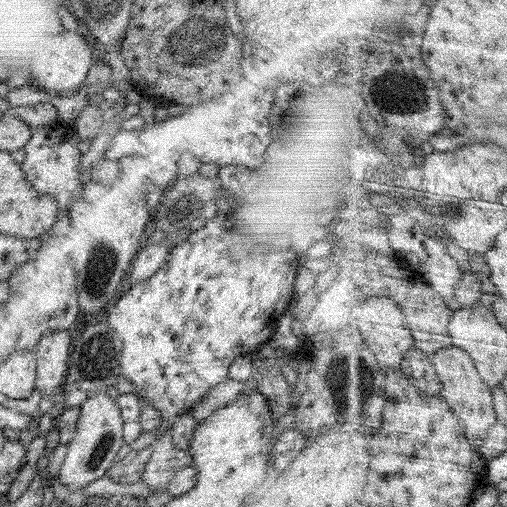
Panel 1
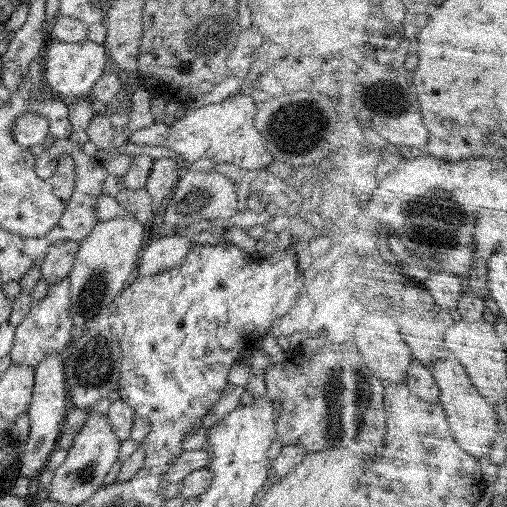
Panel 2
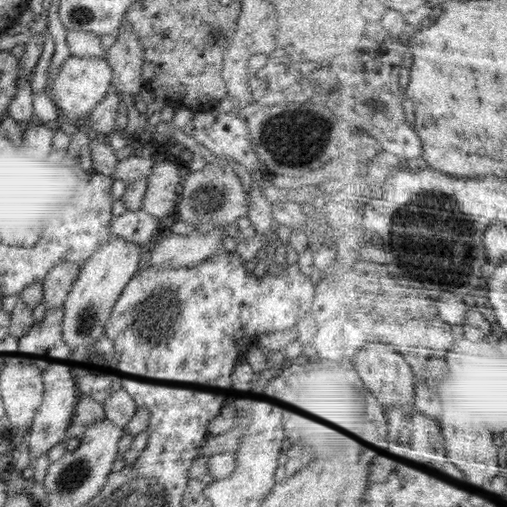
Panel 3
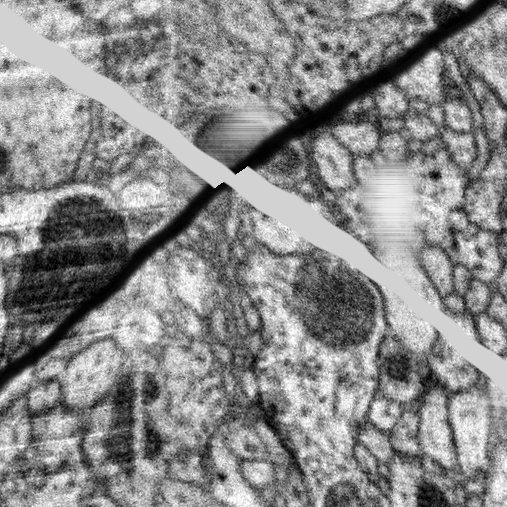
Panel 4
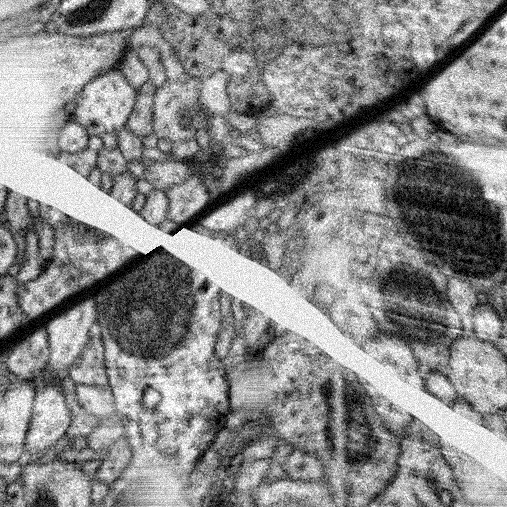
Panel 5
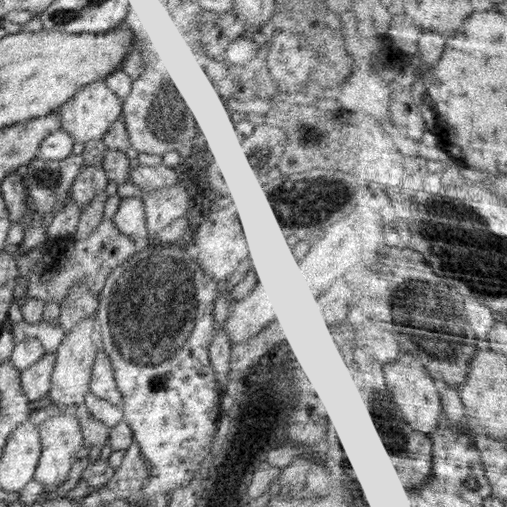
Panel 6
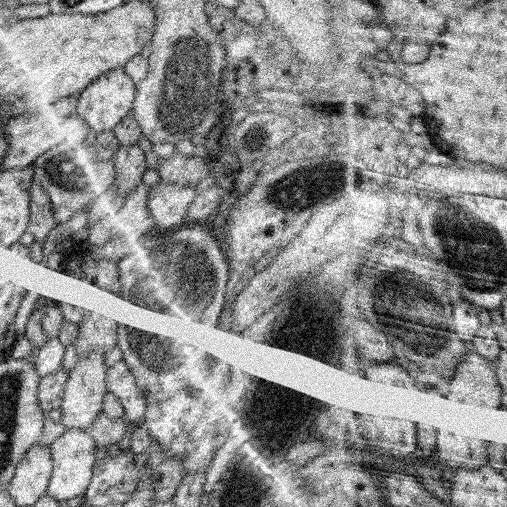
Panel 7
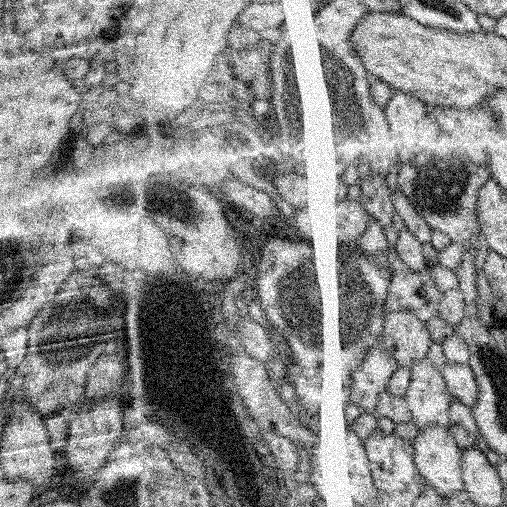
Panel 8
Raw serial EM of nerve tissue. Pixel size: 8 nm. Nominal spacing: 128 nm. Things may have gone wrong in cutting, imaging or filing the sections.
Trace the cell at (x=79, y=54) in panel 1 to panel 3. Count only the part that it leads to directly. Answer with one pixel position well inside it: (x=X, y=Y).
(x=82, y=84)

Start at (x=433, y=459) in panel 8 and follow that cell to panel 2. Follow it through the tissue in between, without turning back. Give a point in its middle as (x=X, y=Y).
(x=50, y=405)

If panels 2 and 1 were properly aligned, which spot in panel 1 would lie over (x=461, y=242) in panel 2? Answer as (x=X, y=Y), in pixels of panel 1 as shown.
(x=466, y=237)

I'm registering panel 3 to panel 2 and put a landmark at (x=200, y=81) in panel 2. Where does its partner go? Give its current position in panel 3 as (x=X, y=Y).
(x=198, y=87)

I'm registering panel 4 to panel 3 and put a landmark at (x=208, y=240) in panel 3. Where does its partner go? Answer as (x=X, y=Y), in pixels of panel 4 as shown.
(x=278, y=232)

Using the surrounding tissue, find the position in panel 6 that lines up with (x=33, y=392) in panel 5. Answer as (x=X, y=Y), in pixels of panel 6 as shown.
(x=40, y=413)

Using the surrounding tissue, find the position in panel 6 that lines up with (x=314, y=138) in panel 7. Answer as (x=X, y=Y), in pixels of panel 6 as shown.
(x=327, y=148)

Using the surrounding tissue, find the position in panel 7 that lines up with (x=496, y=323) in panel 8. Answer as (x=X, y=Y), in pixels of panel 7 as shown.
(x=18, y=339)

